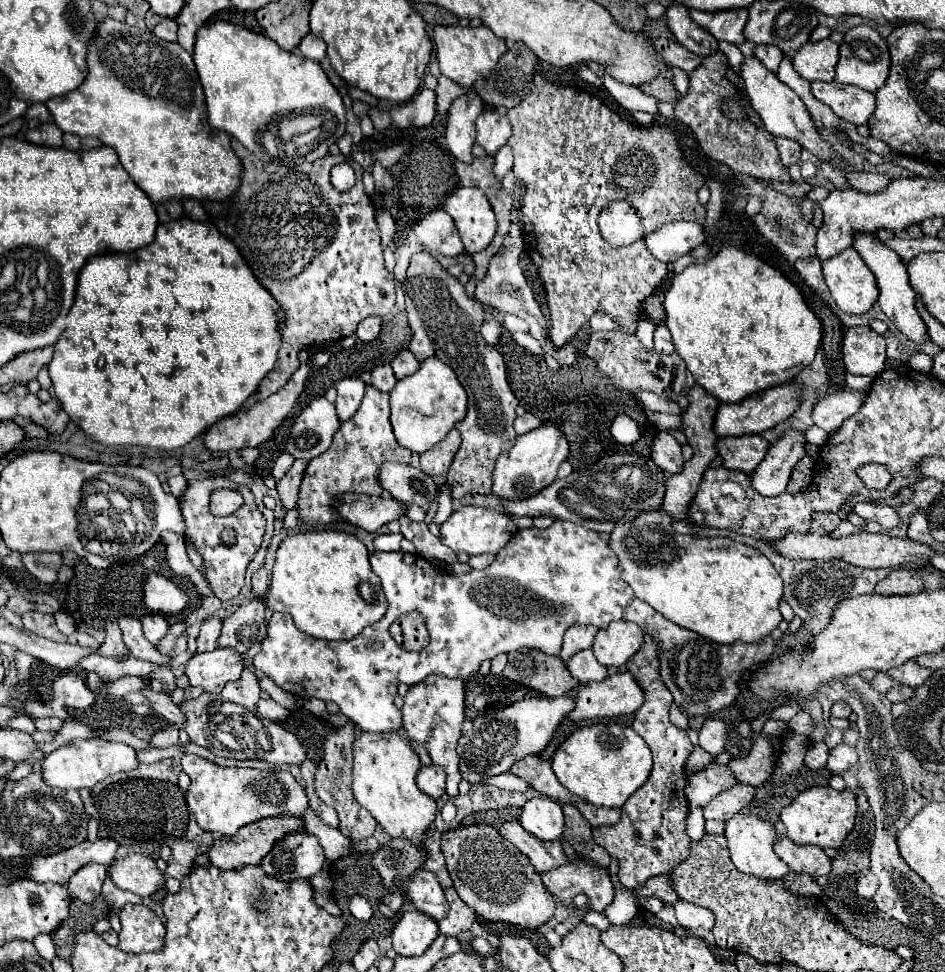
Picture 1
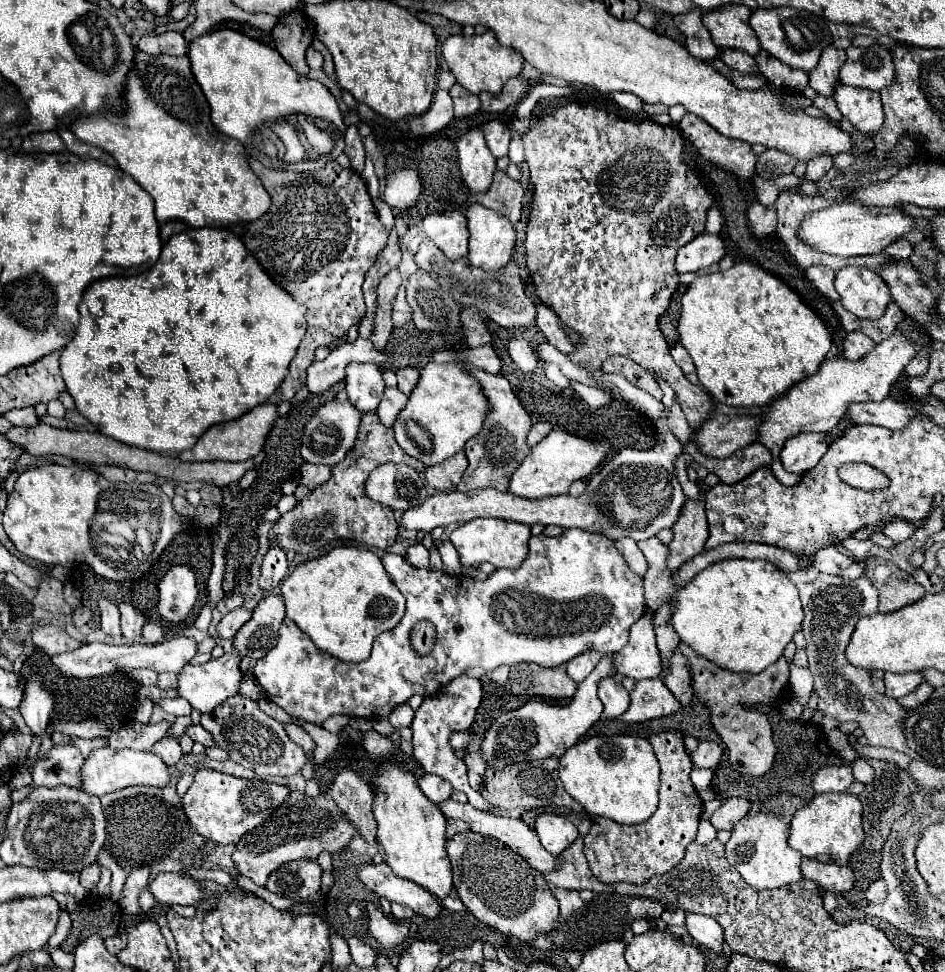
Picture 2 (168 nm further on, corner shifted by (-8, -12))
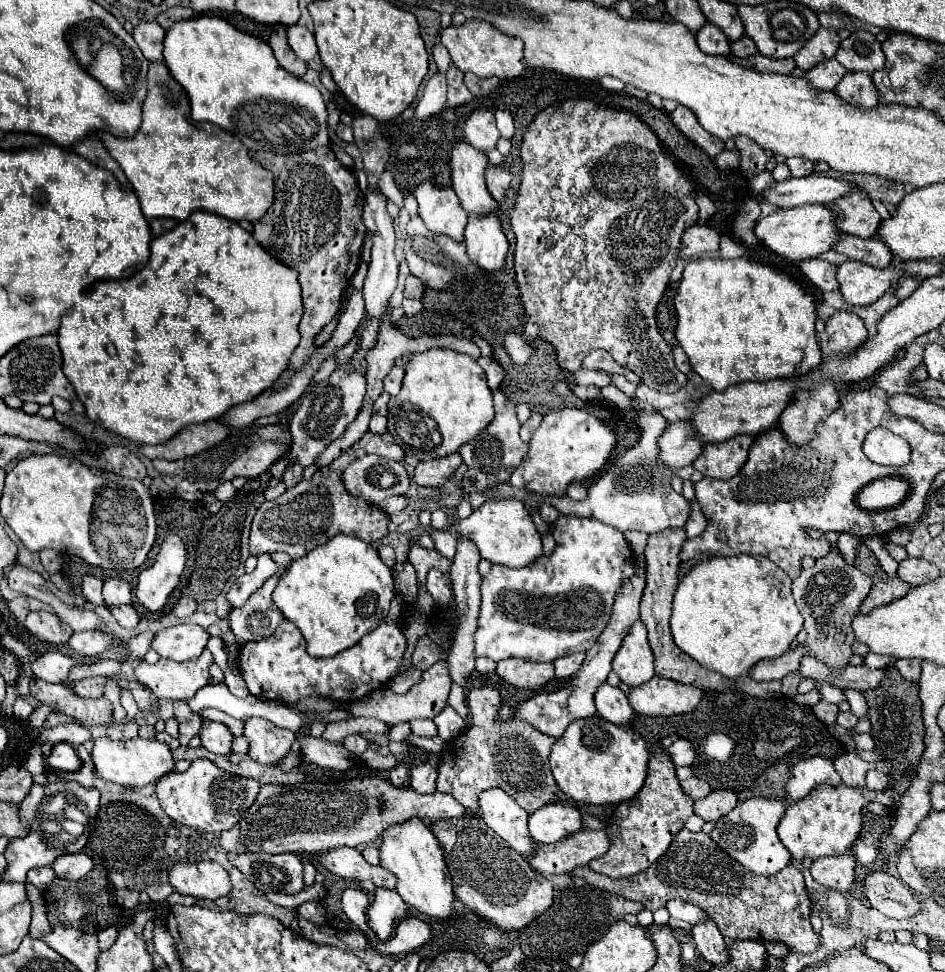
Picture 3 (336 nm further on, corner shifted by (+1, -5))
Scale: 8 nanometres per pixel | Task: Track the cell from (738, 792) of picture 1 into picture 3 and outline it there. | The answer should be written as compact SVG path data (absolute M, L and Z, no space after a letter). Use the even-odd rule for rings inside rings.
M712 790L704 800L694 802L694 812L706 822L716 822L718 818L726 816L736 804L738 798L732 790Z

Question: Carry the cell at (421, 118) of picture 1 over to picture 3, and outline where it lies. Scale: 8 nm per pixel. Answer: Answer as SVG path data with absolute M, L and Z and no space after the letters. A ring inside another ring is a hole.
M434 74L426 80L422 98L418 106L414 108L414 116L418 120L426 120L432 114L438 114L446 104L446 76L444 74Z

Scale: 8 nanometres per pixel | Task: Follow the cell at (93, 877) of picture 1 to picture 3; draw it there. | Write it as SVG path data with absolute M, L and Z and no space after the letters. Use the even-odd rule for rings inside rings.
M78 852L78 854L64 854L62 858L58 858L52 864L52 868L58 874L58 878L80 880L80 878L84 878L94 868L94 862L84 852Z

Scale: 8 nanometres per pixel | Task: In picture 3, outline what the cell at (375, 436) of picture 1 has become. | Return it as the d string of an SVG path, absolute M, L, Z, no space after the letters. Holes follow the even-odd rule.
M366 432L354 446L350 446L340 458L336 458L328 468L316 470L316 474L310 480L302 480L294 488L286 490L276 500L264 500L262 506L256 510L254 522L252 522L252 534L250 534L250 552L252 554L272 554L272 552L286 552L292 556L292 560L308 554L312 548L326 544L338 534L350 534L358 536L364 542L372 544L376 540L382 540L388 536L388 524L390 516L384 510L378 510L376 506L364 502L368 510L358 508L358 500L344 490L342 472L344 468L354 462L356 458L362 458L366 454L378 454L392 460L404 460L404 450L394 442L394 438L386 434L370 434Z

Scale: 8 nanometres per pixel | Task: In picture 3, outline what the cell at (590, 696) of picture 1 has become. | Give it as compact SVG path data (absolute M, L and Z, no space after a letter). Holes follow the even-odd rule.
M654 676L644 686L630 688L628 700L636 714L644 716L670 716L684 714L698 706L702 698L702 690L694 686L686 686L662 676Z

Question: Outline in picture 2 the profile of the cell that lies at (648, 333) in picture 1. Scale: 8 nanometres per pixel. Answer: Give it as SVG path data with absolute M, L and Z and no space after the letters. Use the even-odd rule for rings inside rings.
M659 383L663 389L663 415L655 421L657 443L649 451L619 451L609 463L601 467L587 483L587 491L581 497L557 495L543 499L525 499L513 493L501 493L497 489L481 491L449 491L435 493L423 501L423 505L413 507L403 513L403 529L415 529L429 533L435 527L447 527L451 523L465 523L477 517L495 517L505 521L517 521L525 525L559 525L559 527L579 527L583 531L605 533L607 537L621 539L631 537L633 541L645 541L655 537L661 529L673 527L681 515L687 501L677 479L675 459L683 453L683 445L669 429L669 411L675 403L675 393L667 383Z

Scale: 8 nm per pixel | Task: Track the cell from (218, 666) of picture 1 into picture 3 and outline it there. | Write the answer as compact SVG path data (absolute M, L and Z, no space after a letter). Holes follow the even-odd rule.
M204 648L200 658L182 664L166 658L160 658L156 664L140 662L134 674L160 700L188 700L208 684L212 664L214 656L208 648Z

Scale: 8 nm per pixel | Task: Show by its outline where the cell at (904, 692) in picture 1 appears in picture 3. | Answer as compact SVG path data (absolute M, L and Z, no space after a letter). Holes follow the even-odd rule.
M896 660L896 668L904 680L908 682L920 680L920 660Z

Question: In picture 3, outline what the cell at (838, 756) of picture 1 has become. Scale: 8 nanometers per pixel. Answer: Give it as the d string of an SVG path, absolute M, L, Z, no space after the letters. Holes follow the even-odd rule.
M812 756L812 758L798 762L792 768L792 778L786 784L788 798L800 800L818 784L830 784L830 786L840 784L840 776L836 774L834 762L830 758Z

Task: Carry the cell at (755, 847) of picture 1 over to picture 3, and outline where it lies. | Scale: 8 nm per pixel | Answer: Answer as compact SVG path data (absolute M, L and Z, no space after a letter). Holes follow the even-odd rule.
M750 798L746 802L736 804L736 808L722 816L714 830L710 832L710 838L724 850L732 860L740 862L746 870L758 874L758 876L772 876L786 868L792 860L784 844L778 840L776 826L782 820L786 812L786 802L784 800L766 800L766 798Z

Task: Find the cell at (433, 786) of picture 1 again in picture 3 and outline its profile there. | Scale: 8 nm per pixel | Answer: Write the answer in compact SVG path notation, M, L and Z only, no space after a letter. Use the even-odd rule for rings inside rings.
M420 764L412 768L410 774L410 784L416 792L424 794L424 792L434 792L436 790L436 768L430 764Z

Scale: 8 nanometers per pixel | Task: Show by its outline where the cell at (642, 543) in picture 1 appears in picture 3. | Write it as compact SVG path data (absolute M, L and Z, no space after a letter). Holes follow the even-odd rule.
M714 556L696 564L680 582L670 628L676 646L698 664L738 678L756 662L784 654L802 630L802 616L792 598L792 580L770 558Z

